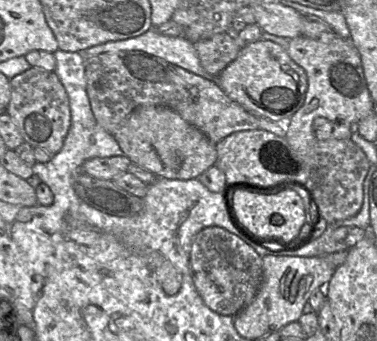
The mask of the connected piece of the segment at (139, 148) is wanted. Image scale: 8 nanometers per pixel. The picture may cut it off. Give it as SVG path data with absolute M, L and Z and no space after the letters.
M141 106L133 111L113 134L132 163L158 177L188 180L216 164L215 144L198 128L165 106Z

